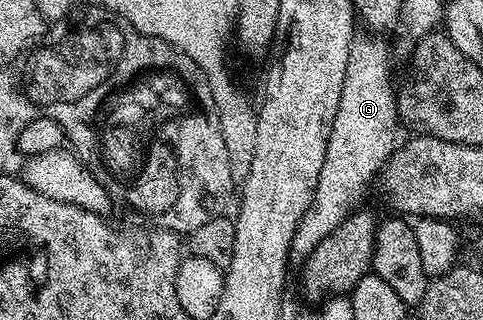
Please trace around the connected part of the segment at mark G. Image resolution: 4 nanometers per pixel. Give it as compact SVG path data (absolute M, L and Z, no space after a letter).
M354 36L347 55L347 75L343 75L339 111L335 111L327 155L323 159L323 171L319 171L313 202L307 207L303 219L299 219L293 236L291 253L294 258L308 257L315 246L327 239L327 235L354 212L361 192L371 185L398 144L397 125L395 85L389 82L389 57L375 38Z

